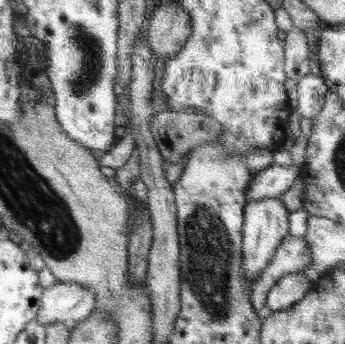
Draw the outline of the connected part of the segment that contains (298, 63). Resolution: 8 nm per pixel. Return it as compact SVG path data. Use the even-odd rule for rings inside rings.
M292 27L284 40L284 72L287 78L300 80L310 73L308 42L304 30Z

